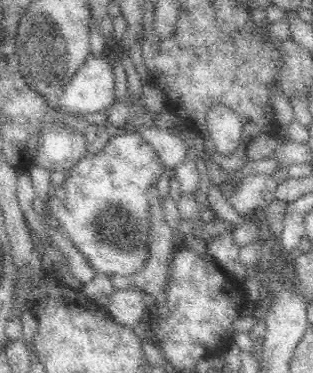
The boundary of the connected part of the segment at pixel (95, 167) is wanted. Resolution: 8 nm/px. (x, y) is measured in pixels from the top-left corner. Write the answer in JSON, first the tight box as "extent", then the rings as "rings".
{"extent":[46,126,164,278],"rings":[[[134,126],[125,127],[120,129],[118,135],[110,139],[107,146],[103,149],[103,152],[99,152],[97,156],[86,155],[75,167],[71,168],[67,172],[66,180],[56,188],[51,196],[46,199],[46,206],[51,216],[51,219],[57,219],[61,226],[65,228],[67,237],[73,241],[73,245],[83,254],[84,258],[88,261],[90,266],[94,268],[95,272],[104,275],[119,274],[119,276],[126,276],[130,278],[133,272],[137,272],[143,262],[147,260],[147,244],[149,243],[149,228],[150,228],[150,214],[149,214],[149,200],[147,200],[147,192],[150,185],[162,175],[164,172],[164,165],[160,163],[159,154],[155,152],[155,149],[147,141],[143,140],[143,136],[136,134]]]}

